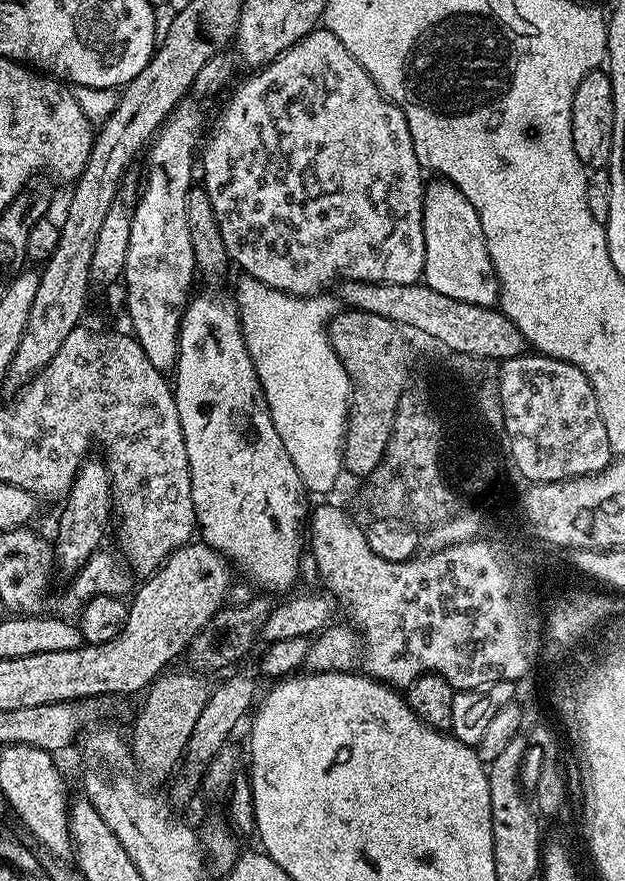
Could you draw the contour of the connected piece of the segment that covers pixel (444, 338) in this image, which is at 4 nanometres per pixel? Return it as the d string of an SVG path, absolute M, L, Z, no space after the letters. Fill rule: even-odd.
M345 280L339 285L338 296L349 309L357 312L378 314L382 318L394 319L395 322L414 326L421 337L437 340L445 344L449 353L480 356L482 359L503 362L523 356L526 352L526 341L518 326L495 307L483 308L430 290L427 284L371 284L361 280Z

